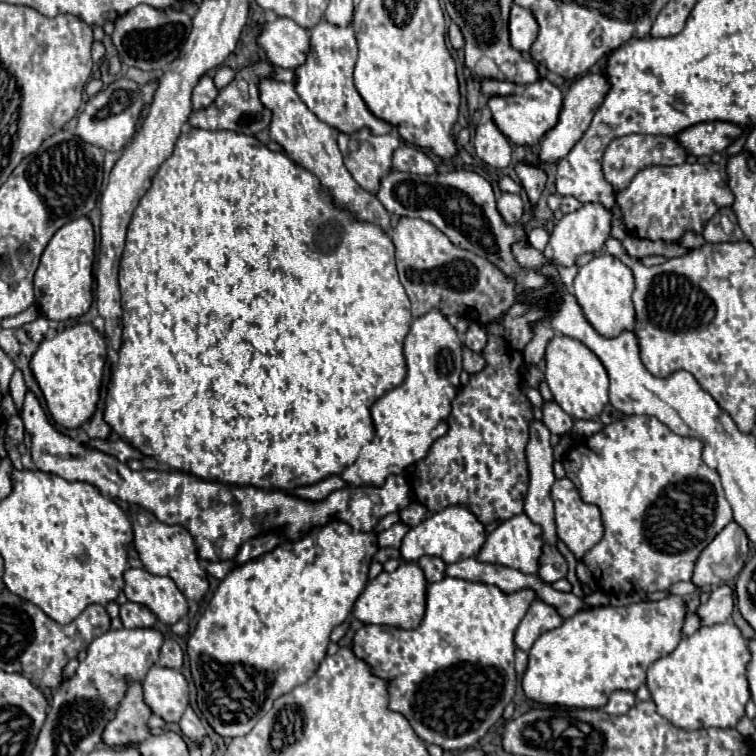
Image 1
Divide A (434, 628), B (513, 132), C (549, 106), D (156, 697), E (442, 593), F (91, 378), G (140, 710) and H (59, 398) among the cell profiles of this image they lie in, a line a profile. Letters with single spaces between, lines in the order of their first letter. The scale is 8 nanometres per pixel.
A E
B C
D
F H
G

